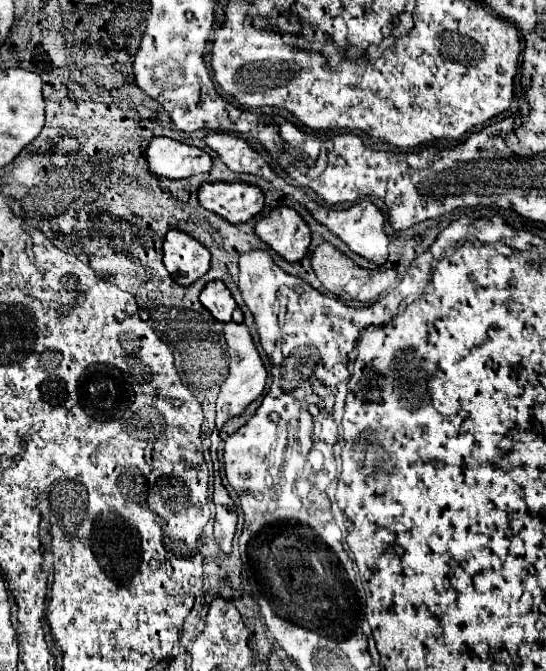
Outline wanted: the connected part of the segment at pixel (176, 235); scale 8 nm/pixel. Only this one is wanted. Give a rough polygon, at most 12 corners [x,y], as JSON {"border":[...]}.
{"border":[[168,232],[164,266],[180,286],[210,268],[210,252],[186,232]]}

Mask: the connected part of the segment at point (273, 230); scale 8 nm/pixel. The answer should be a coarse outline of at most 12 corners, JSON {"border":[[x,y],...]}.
{"border":[[274,208],[254,234],[286,262],[308,254],[310,228]]}

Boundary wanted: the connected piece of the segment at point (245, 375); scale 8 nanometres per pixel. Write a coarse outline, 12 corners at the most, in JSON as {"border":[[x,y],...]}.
{"border":[[224,324],[230,368],[216,400],[216,452],[228,418],[266,386],[266,368],[244,324]]}

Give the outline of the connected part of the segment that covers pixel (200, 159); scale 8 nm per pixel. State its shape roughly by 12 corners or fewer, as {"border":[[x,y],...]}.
{"border":[[158,136],[146,148],[150,174],[190,178],[212,168],[194,146]]}

